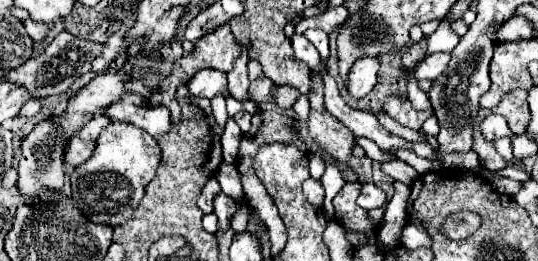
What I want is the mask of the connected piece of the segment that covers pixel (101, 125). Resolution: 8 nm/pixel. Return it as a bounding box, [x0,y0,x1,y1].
[64,114,112,168]

